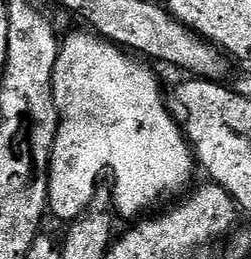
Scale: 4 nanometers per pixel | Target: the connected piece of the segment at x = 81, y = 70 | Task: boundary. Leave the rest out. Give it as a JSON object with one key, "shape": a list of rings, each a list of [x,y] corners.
{"shape":[[[80,30],[66,39],[64,36],[55,61],[53,99],[57,103],[59,122],[57,140],[53,146],[48,210],[52,214],[54,211],[64,221],[81,218],[94,206],[93,198],[97,195],[97,182],[101,174],[110,171],[113,174],[116,214],[144,216],[154,210],[152,207],[164,195],[173,195],[181,190],[184,192],[190,186],[189,178],[195,172],[193,149],[180,123],[170,113],[163,95],[161,99],[161,83],[149,68],[152,66],[126,53],[116,43],[110,43],[108,39],[102,39],[88,30]]]}

